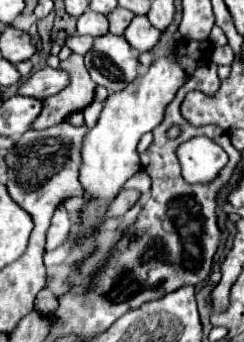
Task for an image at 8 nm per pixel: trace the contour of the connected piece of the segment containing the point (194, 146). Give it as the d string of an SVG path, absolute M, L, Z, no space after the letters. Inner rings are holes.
M205 136L194 137L179 145L177 157L183 177L189 183L213 181L227 163L227 153Z

